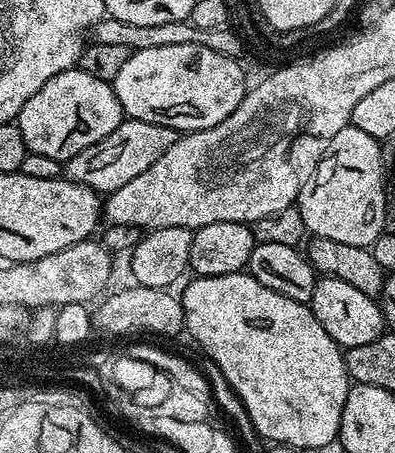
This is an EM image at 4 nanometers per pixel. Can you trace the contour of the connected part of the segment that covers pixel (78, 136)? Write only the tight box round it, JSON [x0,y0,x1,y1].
[16,67,122,163]

